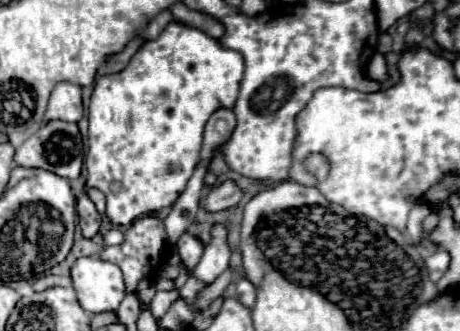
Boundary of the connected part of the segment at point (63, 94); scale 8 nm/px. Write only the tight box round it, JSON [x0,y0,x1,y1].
[43,83,83,125]

